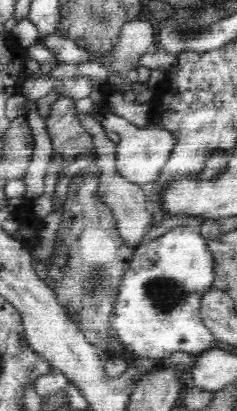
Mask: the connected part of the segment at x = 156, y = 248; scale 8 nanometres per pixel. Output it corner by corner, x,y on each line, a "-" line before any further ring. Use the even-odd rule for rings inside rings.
176,226
157,238
134,248
129,270
123,274
117,286
117,298
112,318
109,320
115,329
118,340
130,358
161,360
181,351
200,354
215,344
213,333
200,318
200,302
204,294
213,288
215,278
214,260
206,239
197,229

